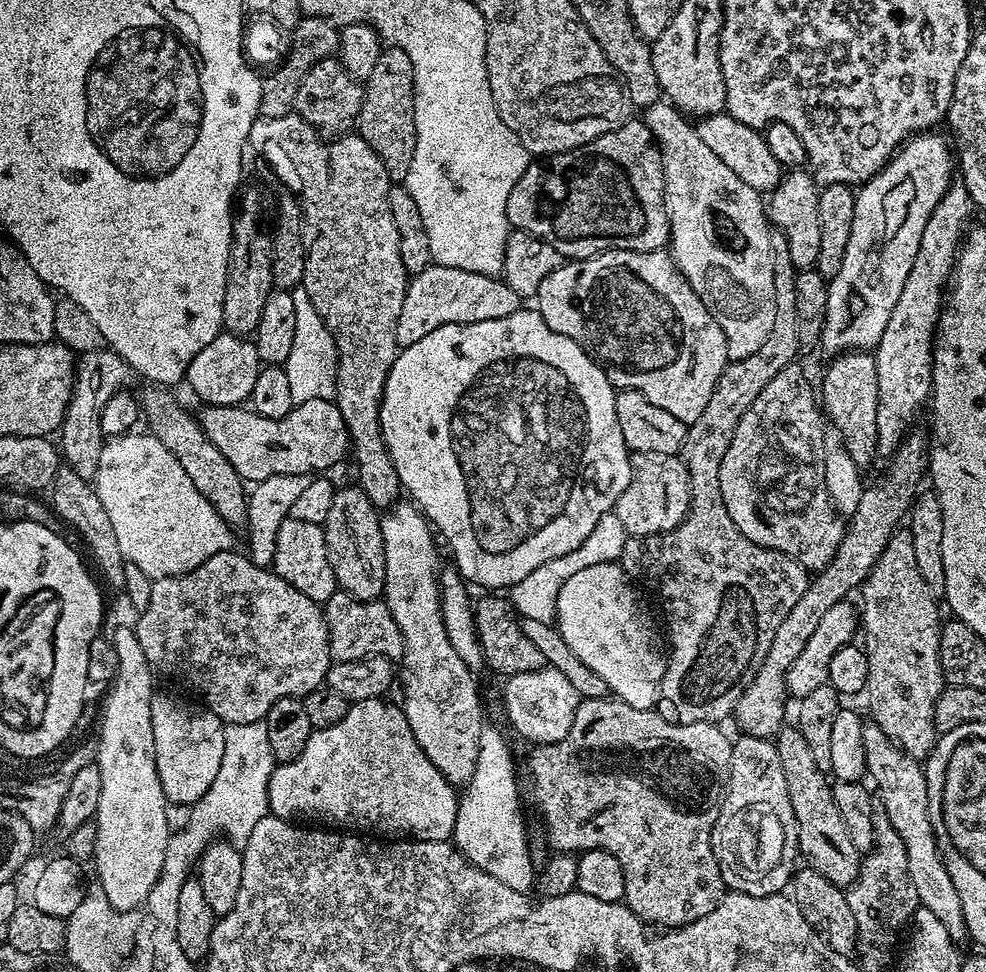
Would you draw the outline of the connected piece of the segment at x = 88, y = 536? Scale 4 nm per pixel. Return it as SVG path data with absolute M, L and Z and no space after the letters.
M62 466L50 485L50 507L68 528L72 527L84 539L90 555L96 559L100 572L116 586L123 585L125 559L118 546L118 538L114 534L114 526L110 526L110 518L106 514L106 506L102 506L102 498L98 498L95 487L89 481L78 478L74 470Z

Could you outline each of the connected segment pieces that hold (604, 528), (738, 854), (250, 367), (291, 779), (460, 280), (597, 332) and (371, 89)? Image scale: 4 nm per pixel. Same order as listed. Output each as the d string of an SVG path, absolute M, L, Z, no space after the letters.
M615 511L602 514L598 526L590 530L590 538L578 546L578 550L570 550L570 554L562 554L562 558L550 558L550 562L542 562L538 570L526 574L522 582L513 584L510 589L510 604L513 609L523 618L534 618L538 622L552 624L556 619L556 603L562 586L578 570L586 570L586 566L598 566L599 564L611 564L619 561L624 543L628 541L628 531L622 526L622 521L616 517Z
M743 734L737 737L732 740L728 783L712 831L714 858L718 862L725 889L751 896L774 896L783 893L789 887L794 869L797 867L798 845L794 810L790 806L786 777L782 774L782 762L778 758L775 743L762 737Z
M222 330L214 342L194 354L194 362L190 362L188 367L186 384L192 387L201 405L234 408L243 405L251 397L261 367L258 350L251 339Z
M372 702L349 703L348 709L346 710L346 718L342 718L342 722L338 722L334 726L315 729L312 737L306 742L306 750L302 750L302 754L298 754L298 758L294 758L285 764L277 763L276 769L272 772L270 786L268 787L269 813L283 820L315 822L320 826L335 826L340 830L355 830L360 834L380 834L376 832L389 832L389 837L392 838L448 840L456 825L456 805L458 803L457 789L442 774L442 770L438 770L438 766L434 766L434 762L430 762L430 758L426 758L422 746L418 746L418 742L414 738L414 730L409 729L410 722L406 722L406 714L404 711L376 712L376 706L377 705Z
M431 263L426 270L409 279L406 298L402 298L402 314L398 314L396 343L400 348L414 346L414 342L426 338L430 330L438 330L438 326L506 318L506 314L514 314L521 307L521 296L514 294L503 278Z
M612 248L608 252L599 252L597 256L587 256L584 260L568 260L561 263L558 270L554 270L544 279L542 286L536 291L534 304L540 317L546 322L546 326L550 326L550 330L558 330L558 334L566 334L566 338L574 338L578 342L578 346L582 346L590 353L592 359L603 368L604 373L610 378L613 388L617 390L629 388L646 394L646 398L650 398L650 402L654 402L654 406L662 406L662 410L674 414L674 418L678 418L683 424L692 424L698 418L698 414L702 414L702 410L706 410L706 402L710 402L710 394L714 394L724 368L730 362L726 350L726 334L722 334L722 326L718 326L718 322L714 322L714 318L706 310L706 306L702 306L698 294L694 294L690 282L686 282L678 265L664 250L631 252L630 250Z
M385 47L380 53L377 64L370 78L363 85L364 101L358 117L358 135L368 143L370 150L378 154L382 166L386 170L389 181L403 182L406 174L410 174L410 162L414 162L414 146L416 145L416 123L414 122L414 66L410 62L410 54L401 48Z

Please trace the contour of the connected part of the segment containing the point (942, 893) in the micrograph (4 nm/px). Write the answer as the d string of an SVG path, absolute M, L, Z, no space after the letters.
M871 722L865 723L862 730L862 743L866 746L867 775L870 780L872 776L873 782L876 783L874 792L878 797L879 807L886 814L886 818L890 818L890 826L898 830L898 838L902 838L902 846L906 846L910 882L914 882L920 907L930 910L930 914L934 914L934 918L938 918L938 922L946 926L946 934L950 934L952 940L967 941L969 934L966 914L962 914L962 901L958 898L958 890L954 890L954 881L946 870L946 862L940 853L934 826L930 822L926 778L921 761L906 755L877 724Z

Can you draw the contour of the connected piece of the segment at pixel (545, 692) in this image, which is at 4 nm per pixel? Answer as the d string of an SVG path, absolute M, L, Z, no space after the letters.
M545 666L526 674L509 676L503 683L504 712L513 730L522 739L529 740L529 745L562 742L562 738L570 734L570 726L574 726L574 714L582 698L559 670Z

